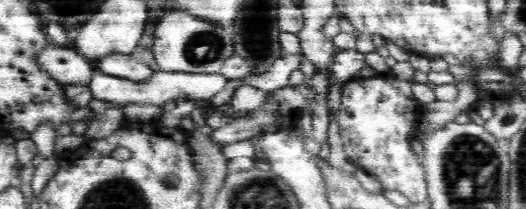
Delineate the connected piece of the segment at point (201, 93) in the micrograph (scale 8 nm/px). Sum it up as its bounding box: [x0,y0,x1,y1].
[89,70,227,106]

